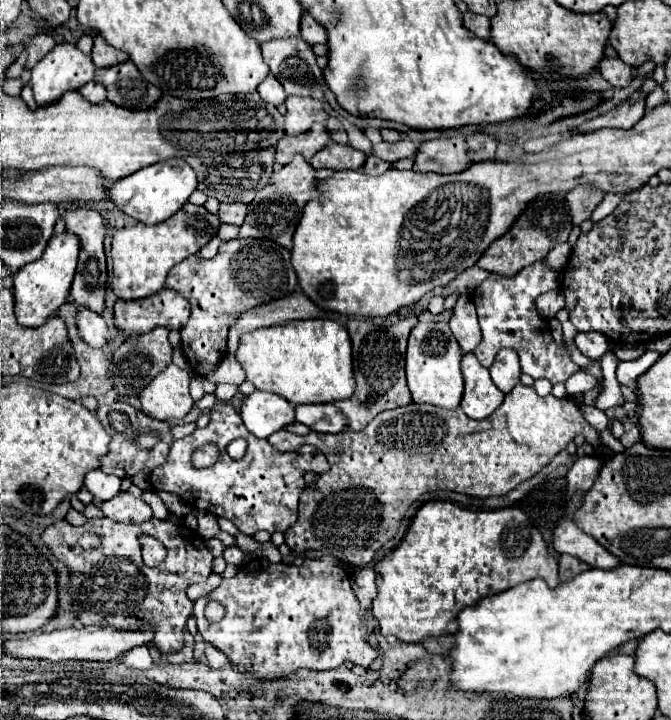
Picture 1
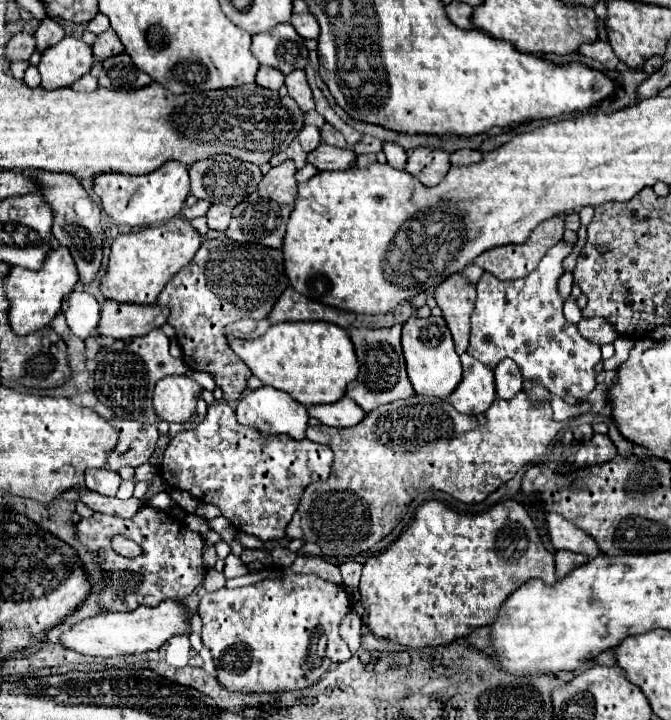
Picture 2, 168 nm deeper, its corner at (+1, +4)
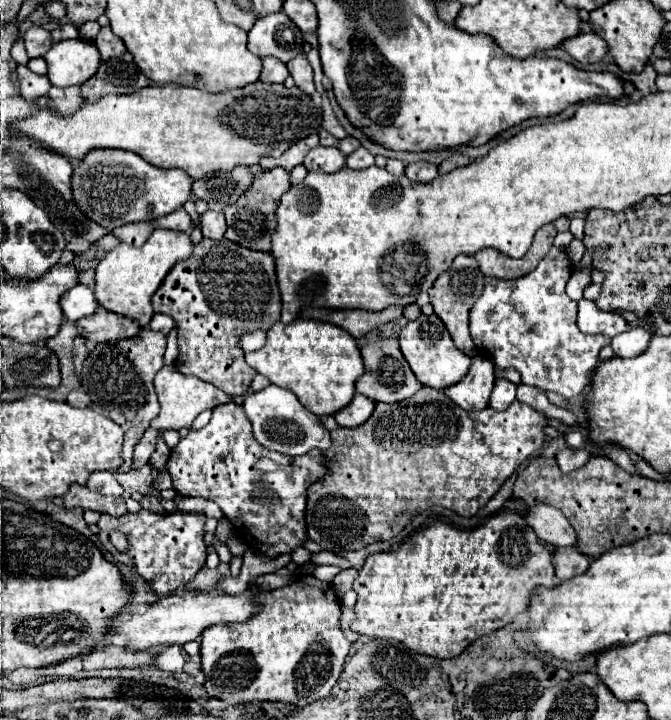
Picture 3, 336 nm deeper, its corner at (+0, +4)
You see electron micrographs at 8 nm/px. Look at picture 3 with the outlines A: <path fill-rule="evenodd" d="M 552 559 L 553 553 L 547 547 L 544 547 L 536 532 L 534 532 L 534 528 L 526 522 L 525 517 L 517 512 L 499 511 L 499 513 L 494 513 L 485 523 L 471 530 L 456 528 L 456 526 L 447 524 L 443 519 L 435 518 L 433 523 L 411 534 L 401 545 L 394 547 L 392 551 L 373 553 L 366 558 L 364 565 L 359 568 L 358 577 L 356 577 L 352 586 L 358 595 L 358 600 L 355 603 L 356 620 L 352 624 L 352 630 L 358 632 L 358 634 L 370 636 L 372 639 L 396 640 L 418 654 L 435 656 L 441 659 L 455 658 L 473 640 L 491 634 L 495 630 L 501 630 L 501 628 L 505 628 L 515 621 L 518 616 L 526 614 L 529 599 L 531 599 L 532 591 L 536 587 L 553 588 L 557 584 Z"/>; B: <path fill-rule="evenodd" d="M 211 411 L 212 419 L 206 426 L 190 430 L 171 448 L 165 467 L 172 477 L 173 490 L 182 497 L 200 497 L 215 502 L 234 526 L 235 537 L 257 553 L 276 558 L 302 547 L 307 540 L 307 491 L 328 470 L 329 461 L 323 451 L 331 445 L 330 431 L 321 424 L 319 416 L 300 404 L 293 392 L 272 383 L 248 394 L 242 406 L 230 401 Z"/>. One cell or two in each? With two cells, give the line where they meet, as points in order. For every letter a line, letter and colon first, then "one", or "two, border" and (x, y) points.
A: one
B: two, border (242, 406), (252, 434), (263, 447), (288, 455), (305, 454), (314, 447), (322, 451)

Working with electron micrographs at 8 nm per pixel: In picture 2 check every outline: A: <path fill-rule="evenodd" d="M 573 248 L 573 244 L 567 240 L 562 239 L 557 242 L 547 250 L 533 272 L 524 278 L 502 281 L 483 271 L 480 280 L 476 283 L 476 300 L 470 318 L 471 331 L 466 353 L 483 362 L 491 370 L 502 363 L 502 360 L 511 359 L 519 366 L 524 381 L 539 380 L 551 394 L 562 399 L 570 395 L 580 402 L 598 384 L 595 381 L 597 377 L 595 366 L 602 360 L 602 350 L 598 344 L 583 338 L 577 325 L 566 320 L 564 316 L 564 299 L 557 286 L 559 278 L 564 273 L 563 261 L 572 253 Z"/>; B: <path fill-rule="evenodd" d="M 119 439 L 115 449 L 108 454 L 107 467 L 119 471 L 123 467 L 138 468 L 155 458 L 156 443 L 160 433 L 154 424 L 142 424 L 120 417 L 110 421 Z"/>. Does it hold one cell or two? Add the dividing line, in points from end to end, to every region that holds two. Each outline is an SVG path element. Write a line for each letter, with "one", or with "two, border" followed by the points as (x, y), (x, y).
A: one
B: one

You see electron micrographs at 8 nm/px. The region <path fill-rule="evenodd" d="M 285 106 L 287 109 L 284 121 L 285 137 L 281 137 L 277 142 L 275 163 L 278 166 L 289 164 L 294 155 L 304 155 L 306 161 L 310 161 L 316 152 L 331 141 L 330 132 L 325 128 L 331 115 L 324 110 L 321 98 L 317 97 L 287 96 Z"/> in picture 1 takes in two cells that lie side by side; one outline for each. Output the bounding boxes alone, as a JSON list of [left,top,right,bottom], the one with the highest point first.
[[284,96,331,136],[275,123,330,166]]

